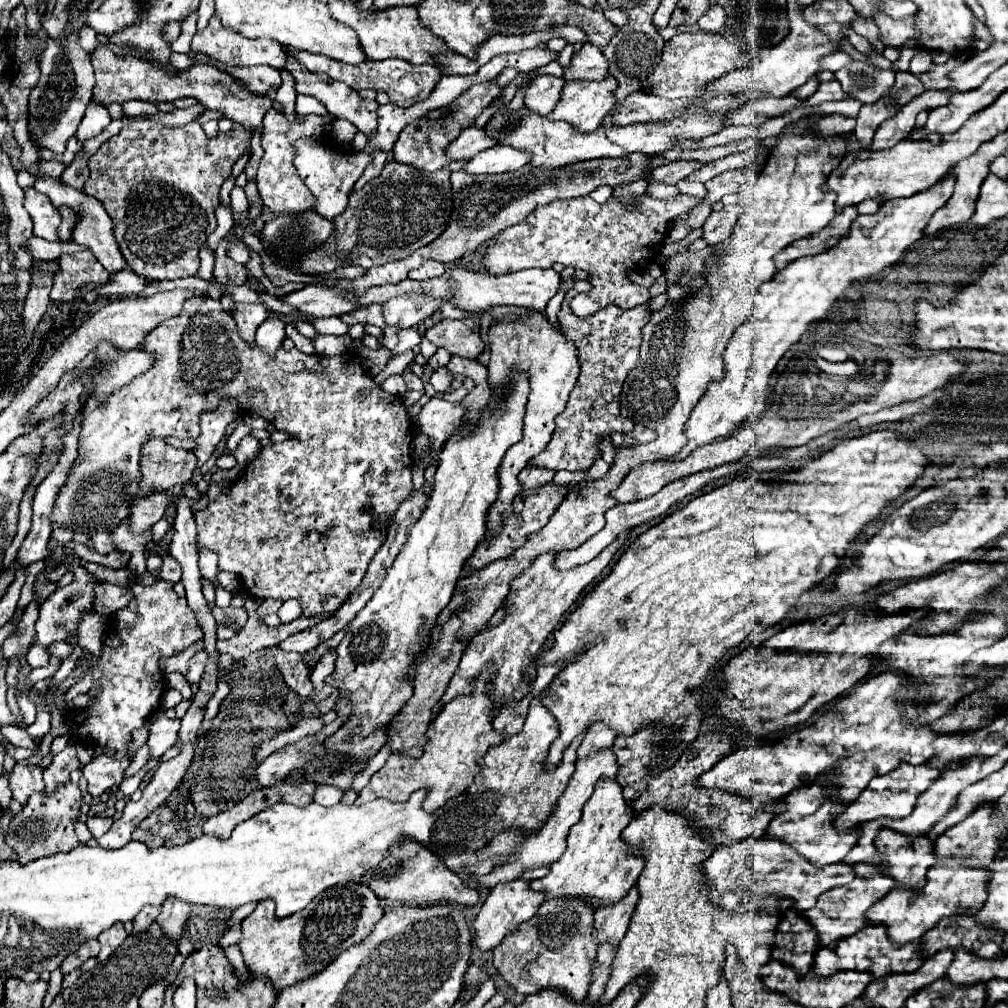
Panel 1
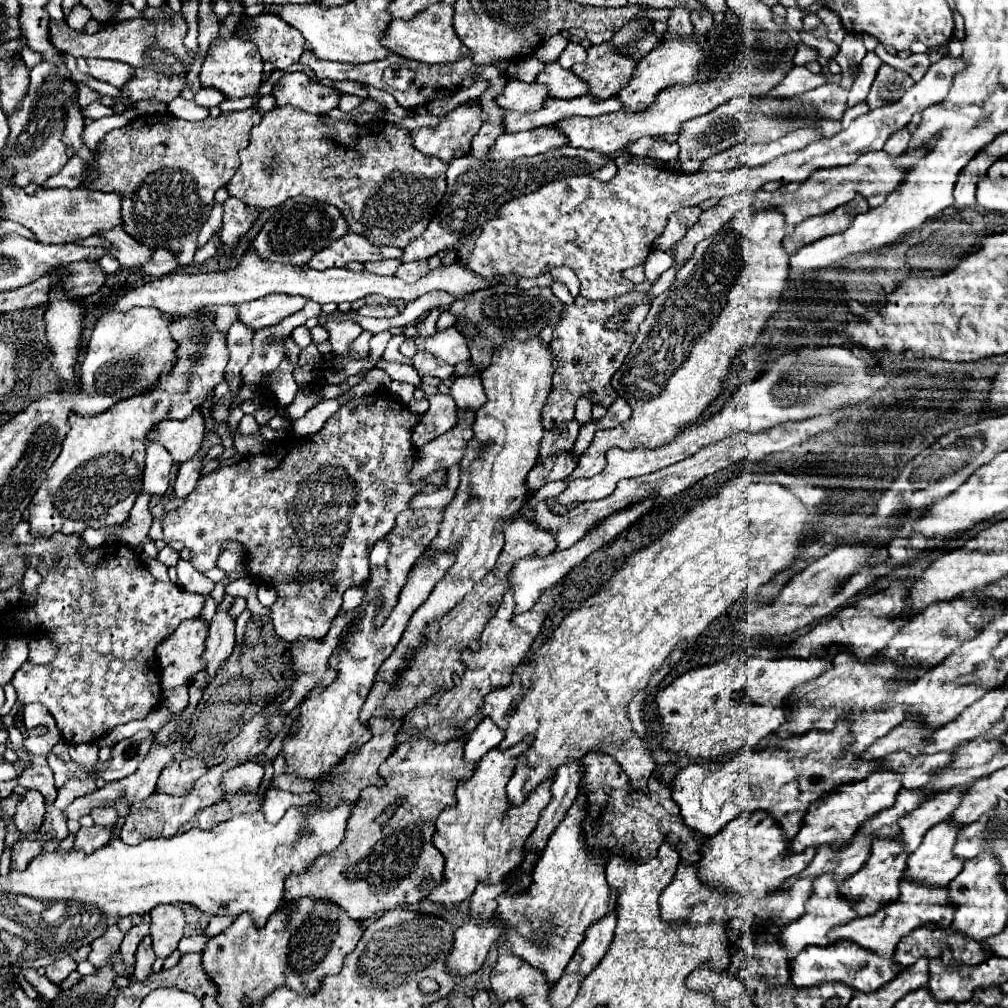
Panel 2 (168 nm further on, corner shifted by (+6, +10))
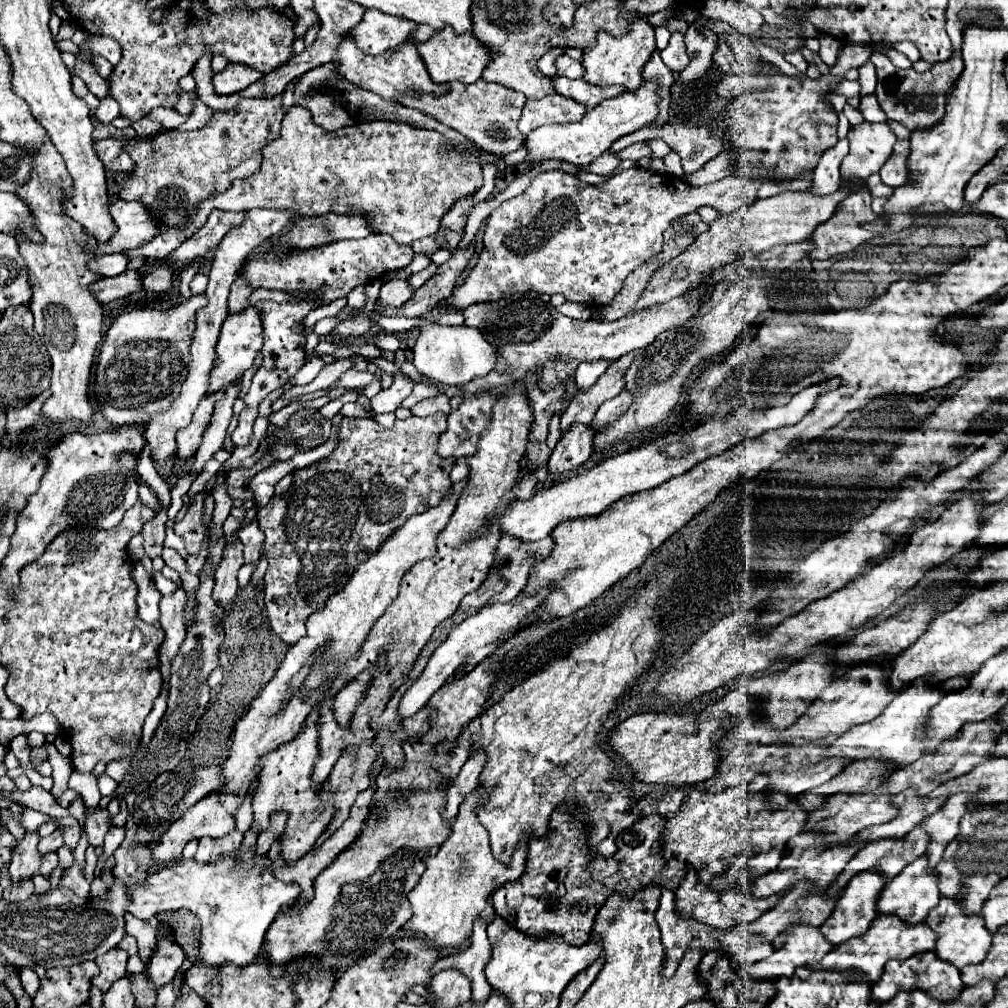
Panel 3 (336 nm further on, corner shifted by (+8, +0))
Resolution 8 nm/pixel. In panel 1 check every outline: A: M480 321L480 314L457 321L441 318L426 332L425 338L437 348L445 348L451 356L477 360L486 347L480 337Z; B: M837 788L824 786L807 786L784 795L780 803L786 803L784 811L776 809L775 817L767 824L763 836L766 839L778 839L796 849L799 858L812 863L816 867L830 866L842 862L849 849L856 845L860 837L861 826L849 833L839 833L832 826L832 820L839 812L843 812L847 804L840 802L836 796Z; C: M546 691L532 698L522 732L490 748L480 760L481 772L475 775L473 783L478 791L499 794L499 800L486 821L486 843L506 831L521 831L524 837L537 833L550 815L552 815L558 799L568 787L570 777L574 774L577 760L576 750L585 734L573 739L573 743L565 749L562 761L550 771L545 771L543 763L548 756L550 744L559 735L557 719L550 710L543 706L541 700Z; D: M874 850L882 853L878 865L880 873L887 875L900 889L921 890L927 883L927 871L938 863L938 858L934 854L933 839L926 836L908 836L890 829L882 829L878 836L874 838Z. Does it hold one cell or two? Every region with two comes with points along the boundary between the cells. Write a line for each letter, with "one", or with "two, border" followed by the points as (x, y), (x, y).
A: one
B: one
C: one
D: one

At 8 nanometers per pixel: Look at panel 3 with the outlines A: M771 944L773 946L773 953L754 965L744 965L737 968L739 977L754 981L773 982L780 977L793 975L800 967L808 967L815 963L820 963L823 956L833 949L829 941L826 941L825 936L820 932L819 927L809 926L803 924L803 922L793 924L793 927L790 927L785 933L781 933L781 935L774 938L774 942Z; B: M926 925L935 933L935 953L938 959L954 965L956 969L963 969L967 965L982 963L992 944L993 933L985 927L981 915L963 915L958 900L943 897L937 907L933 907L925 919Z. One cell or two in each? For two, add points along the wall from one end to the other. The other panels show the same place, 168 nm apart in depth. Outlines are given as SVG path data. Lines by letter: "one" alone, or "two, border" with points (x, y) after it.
A: one
B: one

